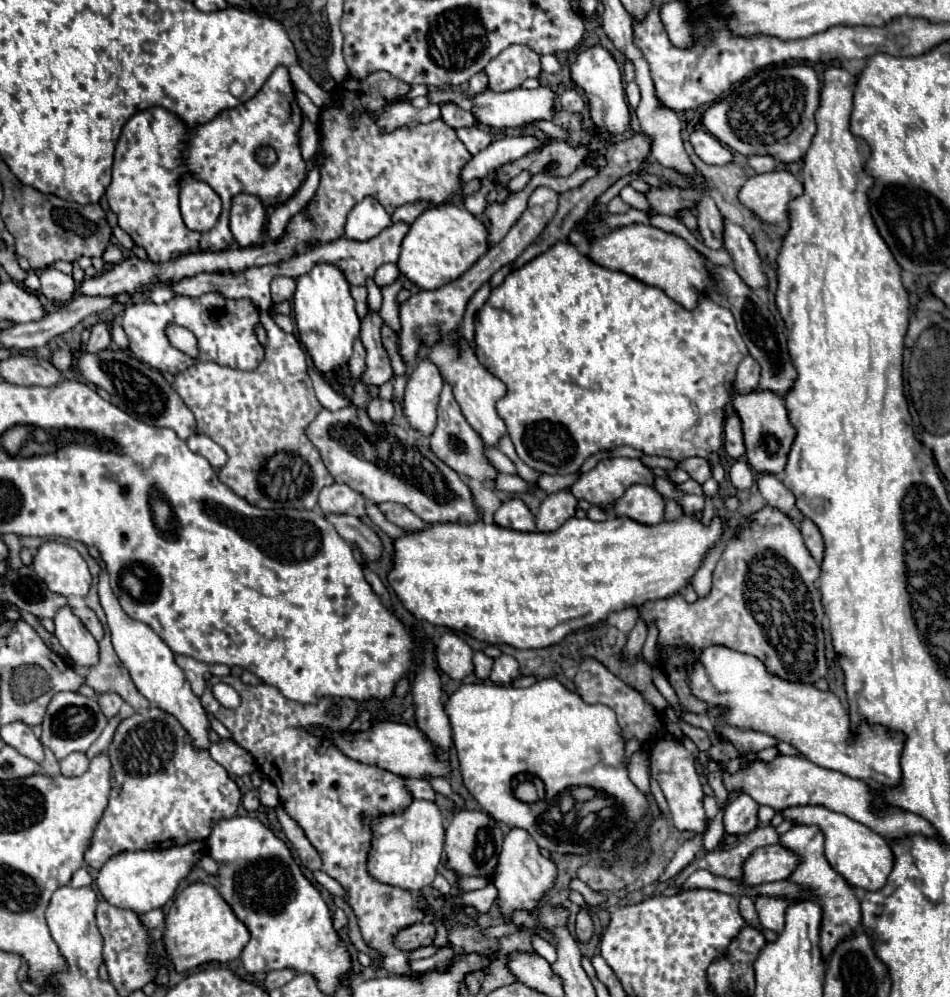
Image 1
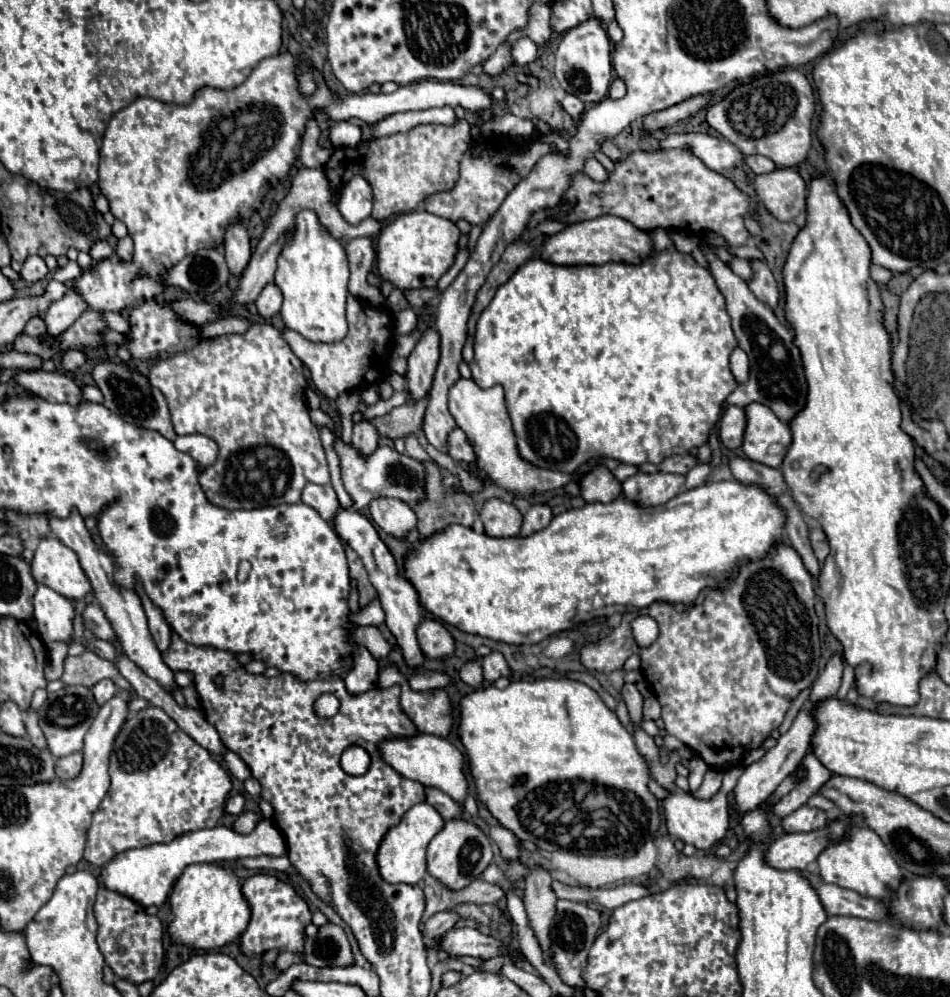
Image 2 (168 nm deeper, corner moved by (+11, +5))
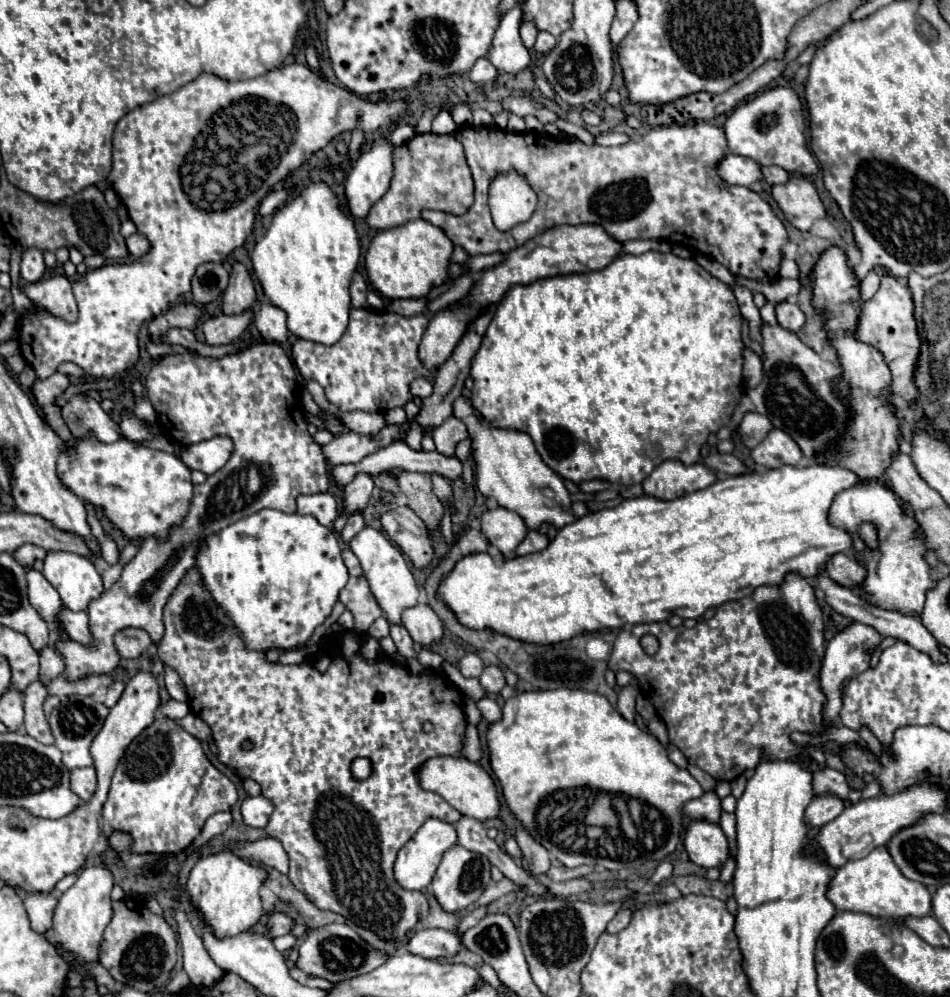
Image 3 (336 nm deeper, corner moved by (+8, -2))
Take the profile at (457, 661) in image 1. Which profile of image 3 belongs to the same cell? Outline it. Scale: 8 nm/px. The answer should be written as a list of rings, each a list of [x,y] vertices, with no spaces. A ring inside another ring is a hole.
[[[416,604],[402,612],[402,624],[410,632],[412,640],[430,648],[434,644],[440,644],[444,636],[444,626],[436,612],[426,604]]]

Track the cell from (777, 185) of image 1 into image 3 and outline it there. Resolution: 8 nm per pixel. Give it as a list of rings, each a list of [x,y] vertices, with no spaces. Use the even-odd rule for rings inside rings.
[[[792,176],[788,184],[772,186],[772,198],[776,200],[784,218],[798,230],[808,230],[814,220],[826,216],[826,208],[814,184],[804,176]]]

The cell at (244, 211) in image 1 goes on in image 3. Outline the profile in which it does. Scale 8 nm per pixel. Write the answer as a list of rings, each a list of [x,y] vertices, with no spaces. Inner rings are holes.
[[[234,262],[230,272],[230,282],[224,292],[224,312],[236,314],[246,308],[252,308],[254,304],[256,304],[256,292],[252,276],[242,262]]]

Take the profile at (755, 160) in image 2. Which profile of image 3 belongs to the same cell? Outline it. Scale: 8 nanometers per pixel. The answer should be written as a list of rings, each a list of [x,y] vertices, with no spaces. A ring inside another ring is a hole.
[[[768,166],[768,168],[762,168],[762,178],[768,184],[784,184],[790,176],[788,176],[786,170],[782,170],[778,166]]]

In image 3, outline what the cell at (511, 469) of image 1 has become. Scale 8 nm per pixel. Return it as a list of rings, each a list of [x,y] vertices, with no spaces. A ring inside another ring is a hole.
[[[448,418],[442,426],[438,426],[434,432],[432,432],[432,438],[434,438],[434,444],[436,444],[436,450],[442,454],[442,456],[454,456],[454,450],[456,450],[456,444],[466,440],[466,426],[462,420],[458,418]]]

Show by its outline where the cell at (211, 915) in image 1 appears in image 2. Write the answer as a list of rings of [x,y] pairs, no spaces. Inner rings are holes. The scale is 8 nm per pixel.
[[[193,863],[177,879],[169,897],[173,921],[169,933],[175,943],[197,949],[217,949],[237,939],[249,925],[251,909],[241,893],[241,883],[235,869],[217,863]]]

